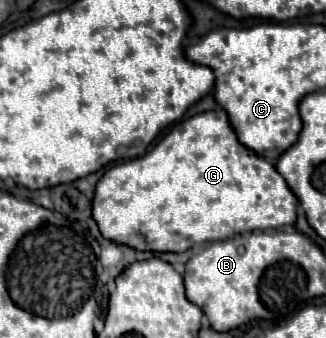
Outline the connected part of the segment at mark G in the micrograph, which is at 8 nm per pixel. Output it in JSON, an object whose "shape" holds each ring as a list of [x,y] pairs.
{"shape":[[[214,109],[180,121],[142,157],[110,167],[98,181],[92,217],[104,239],[136,251],[182,253],[196,243],[222,241],[234,233],[266,231],[296,221],[296,199],[278,171],[262,157],[242,147],[228,123],[226,111]]]}

